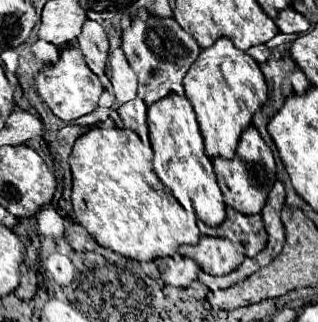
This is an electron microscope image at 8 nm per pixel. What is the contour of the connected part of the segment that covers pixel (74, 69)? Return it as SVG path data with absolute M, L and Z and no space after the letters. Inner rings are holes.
M65 47L61 49L61 57L55 65L47 65L39 71L35 77L35 85L39 91L39 97L47 103L47 107L63 121L75 121L87 113L91 113L97 107L99 95L103 93L103 85L99 77L93 77L89 73L89 67L85 65L85 57L81 57L81 51L77 47Z

